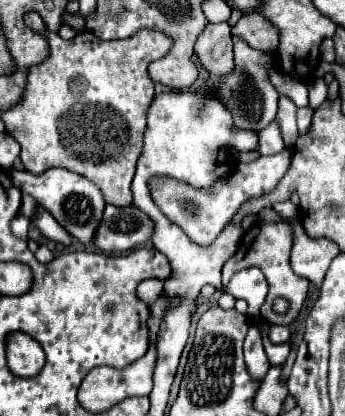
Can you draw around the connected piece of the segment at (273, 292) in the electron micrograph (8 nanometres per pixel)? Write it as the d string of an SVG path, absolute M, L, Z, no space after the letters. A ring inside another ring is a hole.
M280 222L280 224L256 224L252 226L246 234L244 234L244 240L242 240L242 246L240 246L240 252L236 252L236 256L232 256L232 260L228 260L228 264L224 264L222 268L222 284L226 286L232 278L234 272L242 270L242 268L248 268L248 266L258 266L264 276L266 276L266 282L268 282L268 298L264 300L262 308L260 308L260 316L270 322L270 324L284 324L288 326L300 312L302 308L302 302L306 300L306 294L308 294L308 286L310 282L302 276L296 276L290 268L290 250L292 250L292 230L286 222ZM276 298L286 298L290 302L290 308L286 314L276 314L272 310L272 302Z

